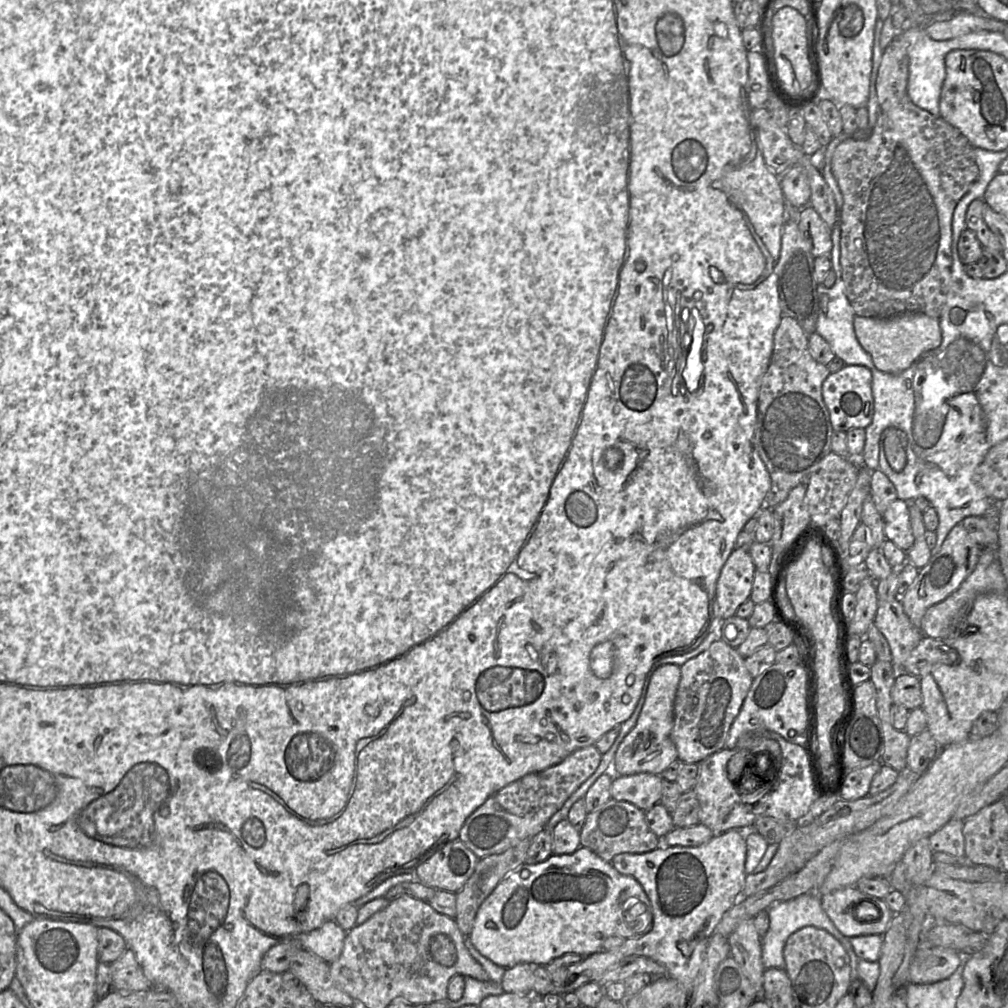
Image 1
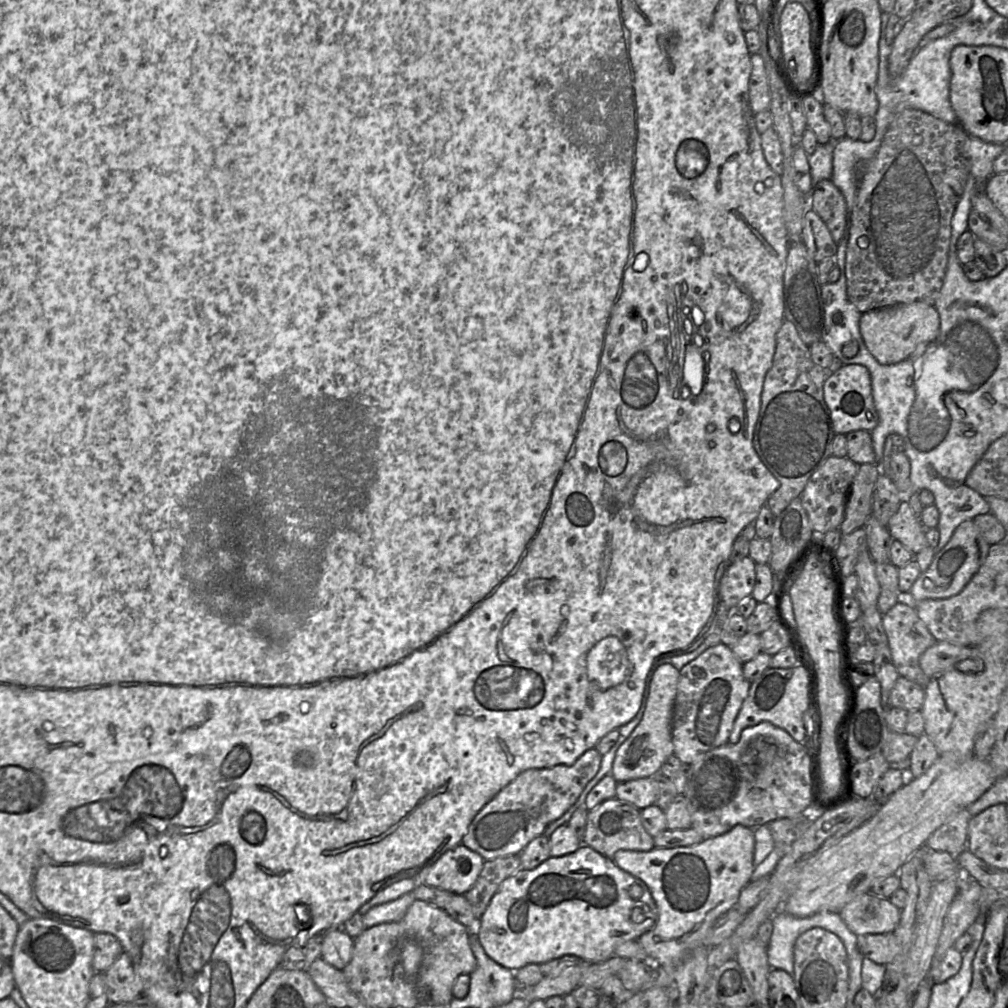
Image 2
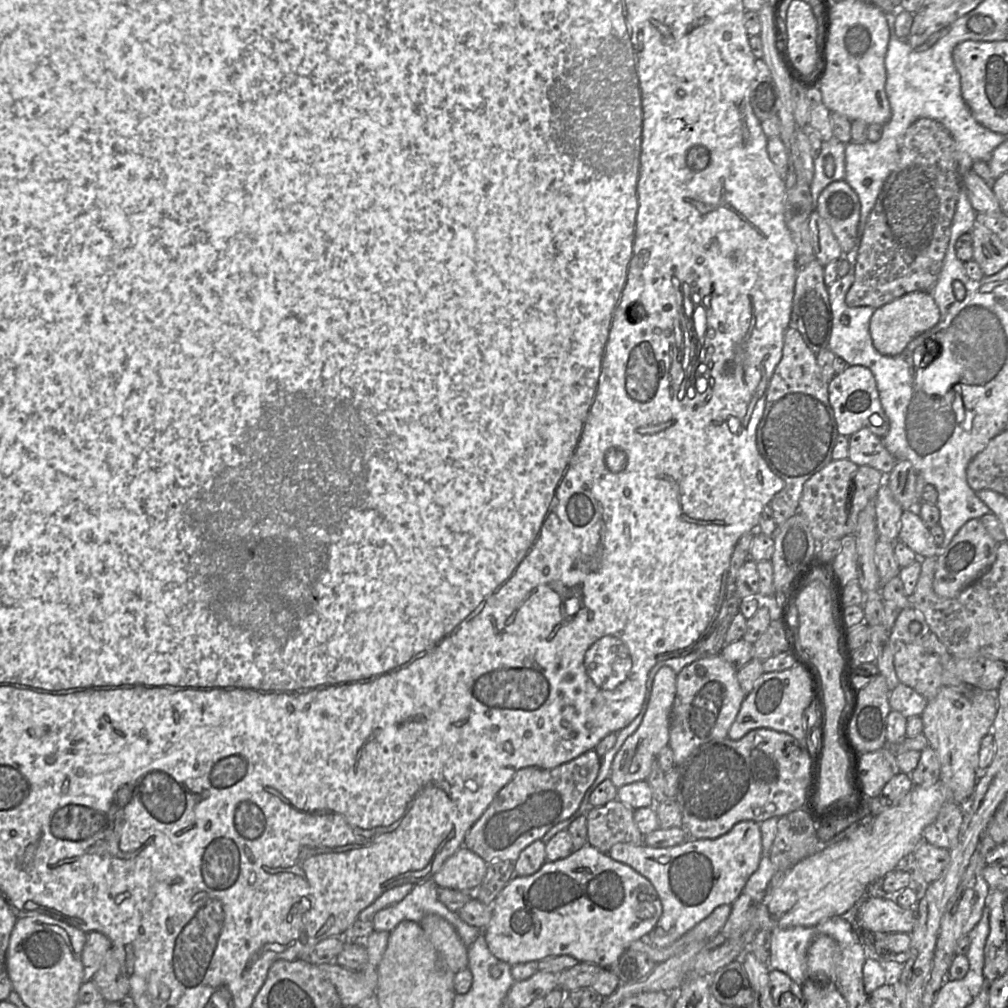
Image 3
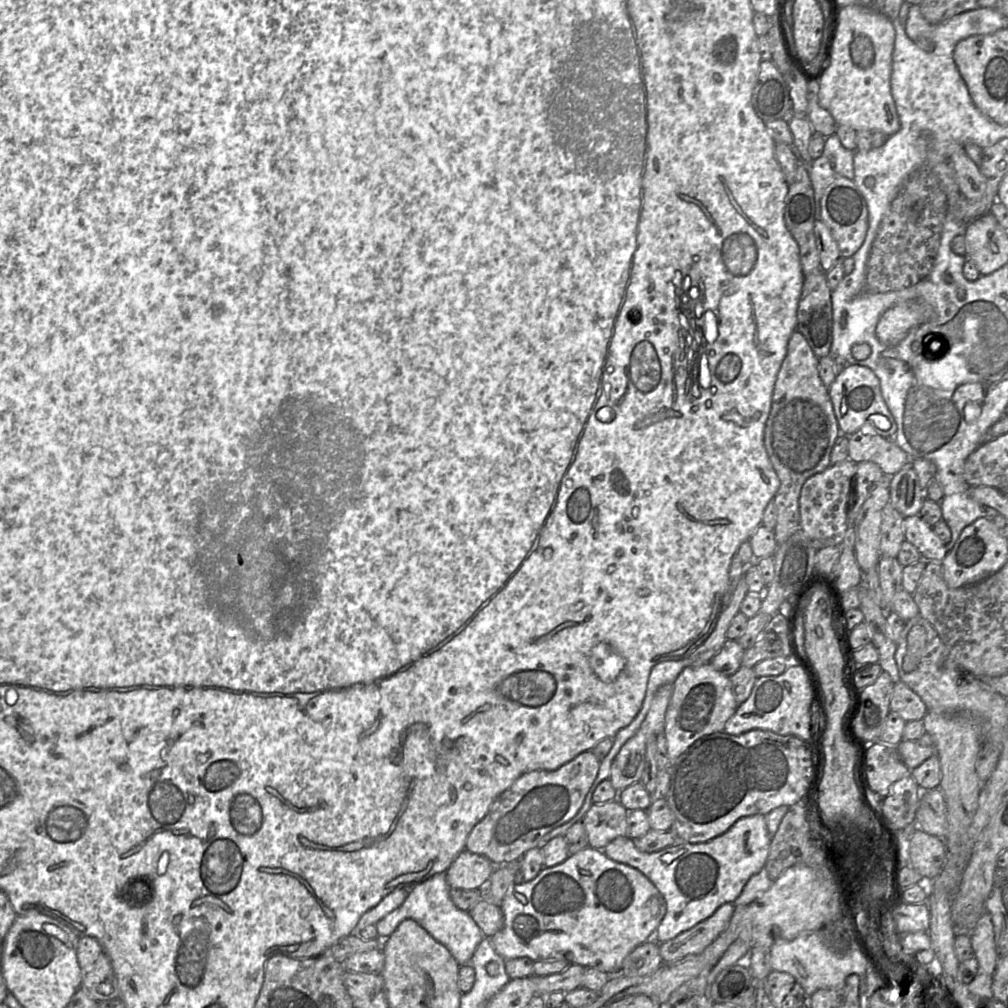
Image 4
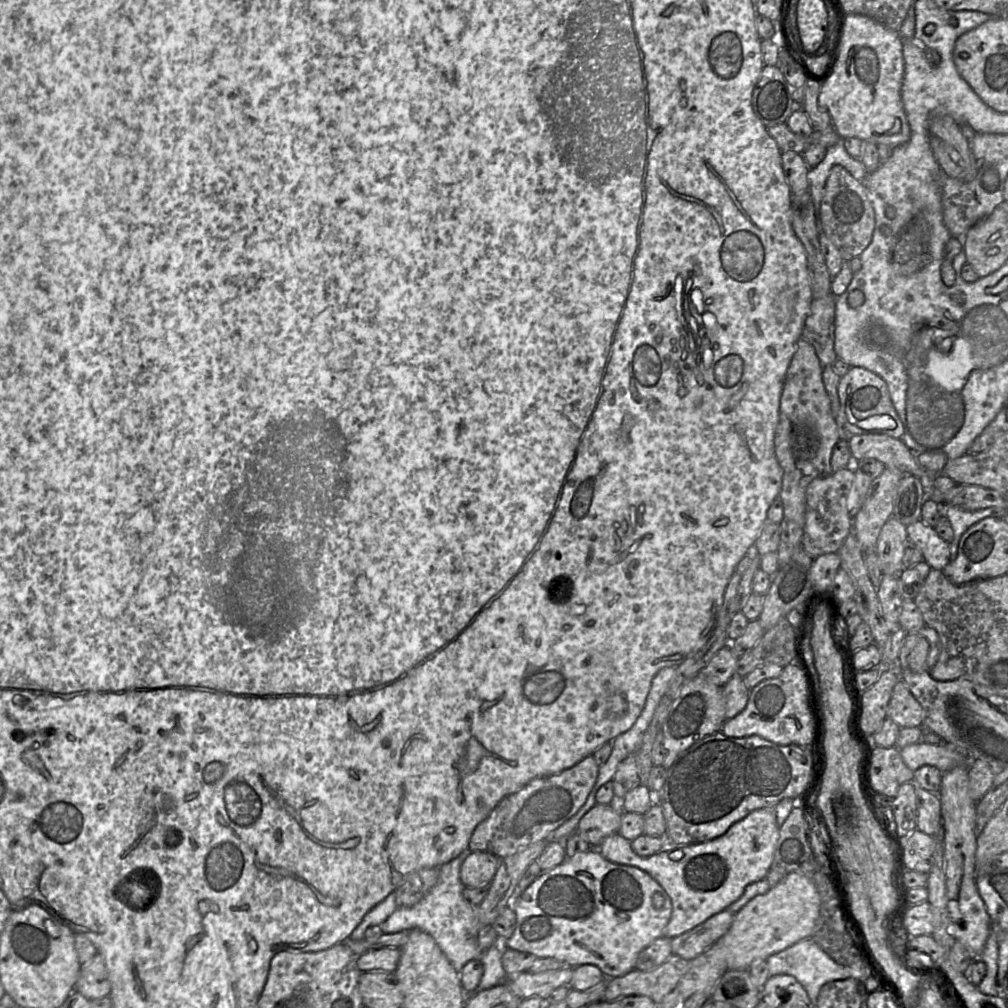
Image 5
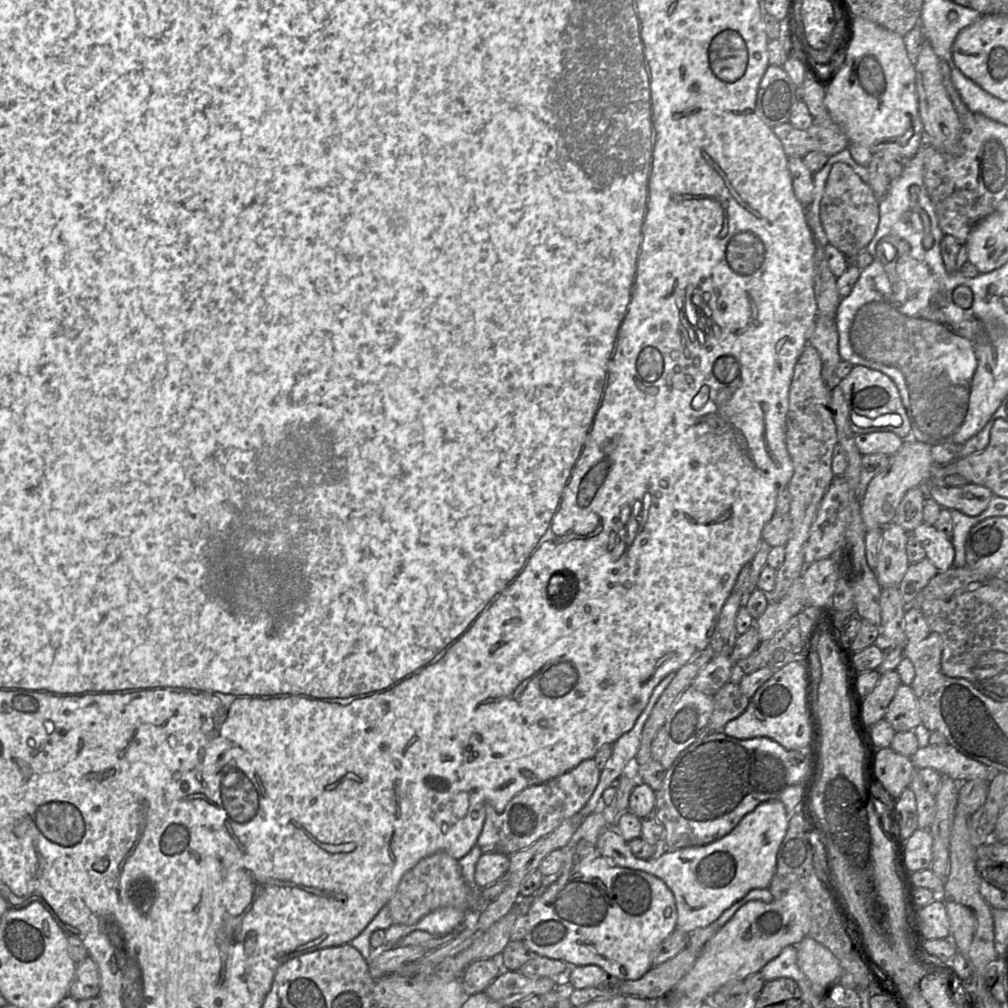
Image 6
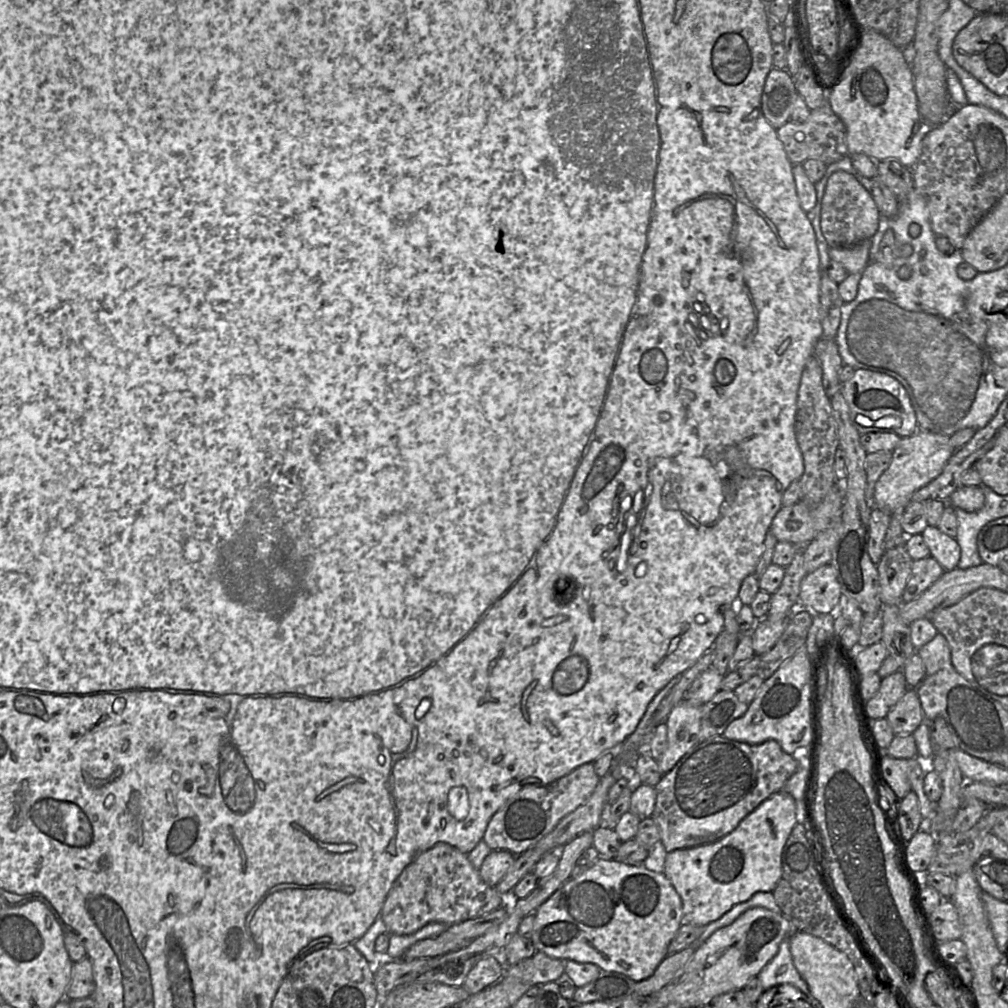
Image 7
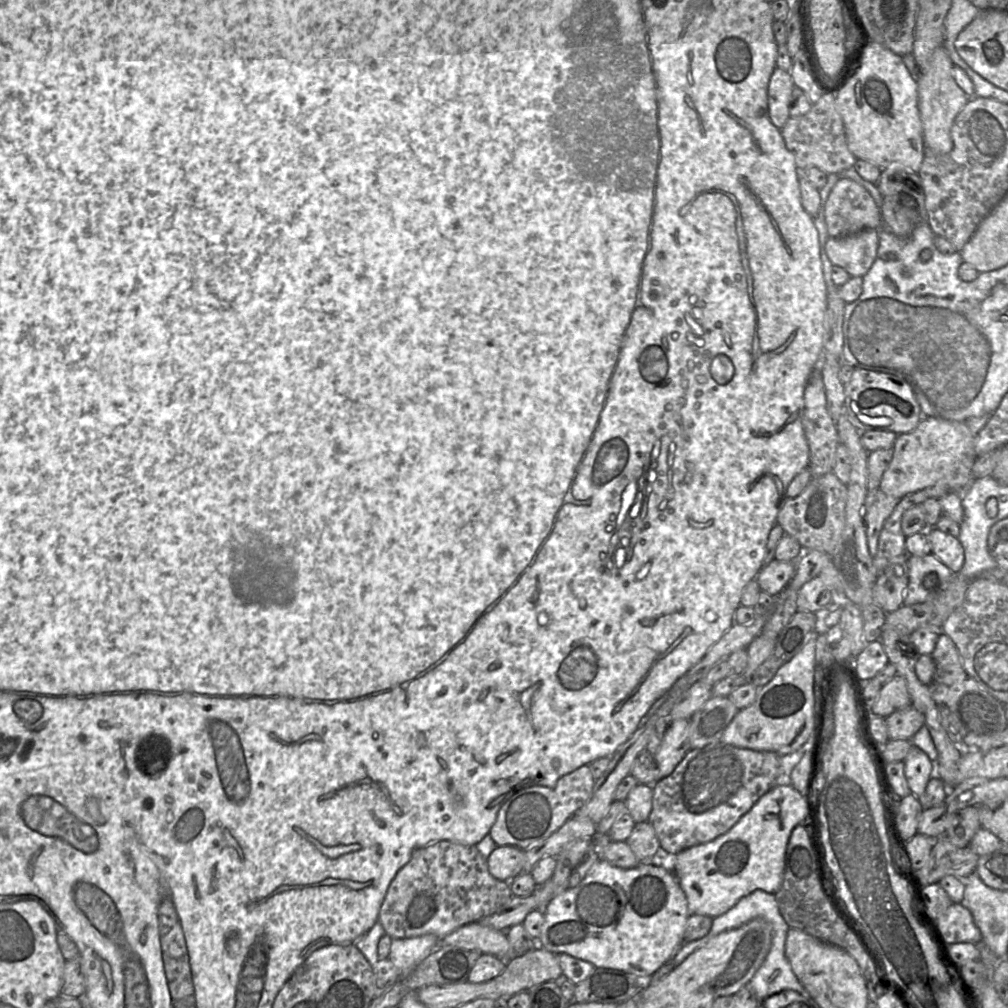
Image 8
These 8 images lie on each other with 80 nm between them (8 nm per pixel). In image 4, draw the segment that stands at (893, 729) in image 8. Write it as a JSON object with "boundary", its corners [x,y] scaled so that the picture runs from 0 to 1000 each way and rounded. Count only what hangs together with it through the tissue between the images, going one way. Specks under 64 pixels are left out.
{"boundary":[[[894,675],[887,679],[883,693],[883,705],[890,707],[899,716],[916,715],[921,704],[916,694]]]}

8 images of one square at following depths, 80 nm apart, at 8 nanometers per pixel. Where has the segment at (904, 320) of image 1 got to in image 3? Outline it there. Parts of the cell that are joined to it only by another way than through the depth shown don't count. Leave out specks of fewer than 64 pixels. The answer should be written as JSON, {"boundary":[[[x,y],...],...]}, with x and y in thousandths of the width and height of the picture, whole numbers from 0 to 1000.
{"boundary":[[[908,289],[868,307],[862,329],[866,342],[873,351],[889,353],[895,350],[909,333],[927,324],[932,316],[932,306],[923,291]]]}

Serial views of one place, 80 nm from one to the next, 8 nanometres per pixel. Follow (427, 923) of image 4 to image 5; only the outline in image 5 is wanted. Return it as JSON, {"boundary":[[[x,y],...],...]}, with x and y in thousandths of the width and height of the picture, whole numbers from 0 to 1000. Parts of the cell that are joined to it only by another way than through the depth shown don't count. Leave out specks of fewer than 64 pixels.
{"boundary":[[[462,842],[447,855],[437,859],[435,875],[417,895],[409,900],[393,902],[391,906],[376,919],[381,927],[391,927],[399,924],[406,924],[408,922],[417,922],[423,925],[431,931],[446,955],[454,964],[456,964],[465,953],[469,951],[476,952],[478,947],[478,943],[474,938],[475,922],[473,900],[468,899],[468,897],[460,891],[459,884],[462,880],[456,872],[457,858],[468,845],[469,844]]]}

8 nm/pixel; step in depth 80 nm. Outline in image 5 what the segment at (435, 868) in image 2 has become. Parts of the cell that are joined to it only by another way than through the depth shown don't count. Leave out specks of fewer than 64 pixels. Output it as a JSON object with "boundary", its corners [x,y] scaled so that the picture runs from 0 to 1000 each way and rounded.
{"boundary":[[[470,844],[464,848],[456,862],[456,872],[462,881],[476,881],[490,871],[497,852],[478,844]]]}

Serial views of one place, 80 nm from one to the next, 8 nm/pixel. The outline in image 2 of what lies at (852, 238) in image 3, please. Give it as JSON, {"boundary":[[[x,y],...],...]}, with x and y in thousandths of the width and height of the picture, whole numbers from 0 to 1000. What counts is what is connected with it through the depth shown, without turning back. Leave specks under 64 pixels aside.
{"boundary":[[[824,179],[808,184],[803,193],[803,206],[816,218],[829,241],[839,235],[841,205],[835,190]]]}

